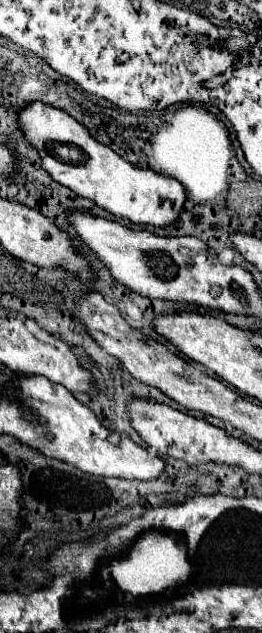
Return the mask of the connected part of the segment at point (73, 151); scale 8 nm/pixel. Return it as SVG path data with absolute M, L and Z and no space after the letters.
M33 101L19 113L19 127L25 135L25 141L37 147L43 159L43 169L47 169L53 181L69 187L81 197L91 199L111 215L129 219L135 225L171 229L177 223L187 199L185 187L173 177L131 165L111 147L93 139L89 131L69 113L47 103Z

